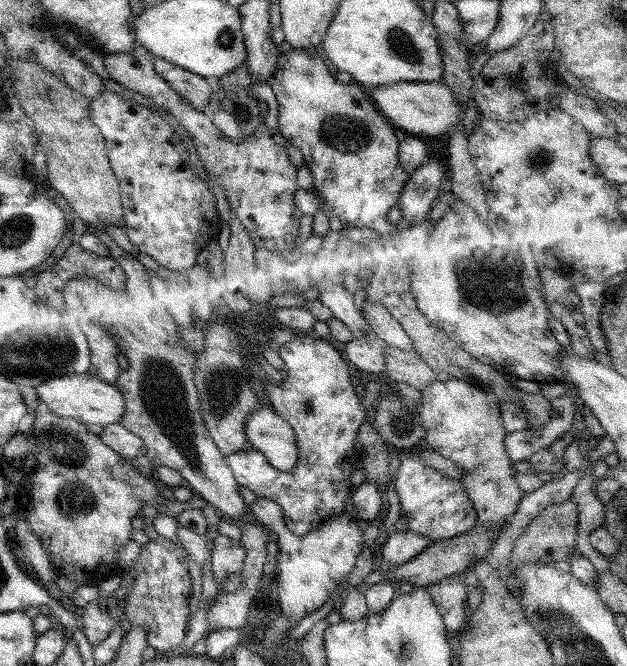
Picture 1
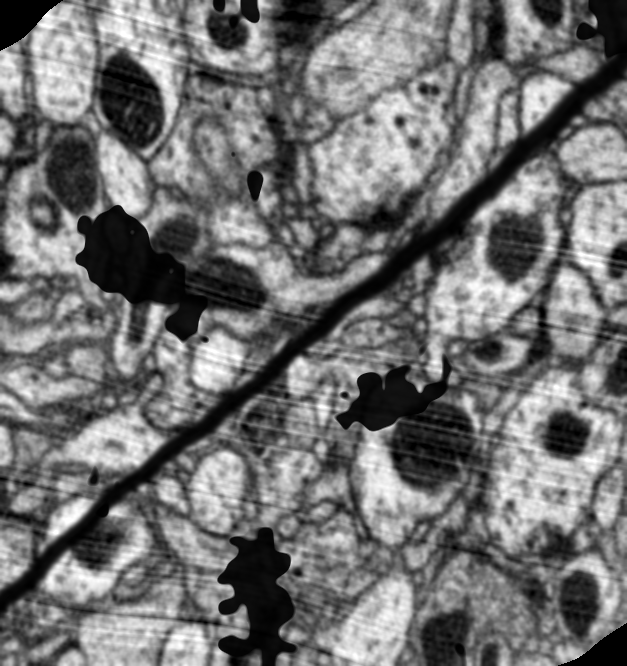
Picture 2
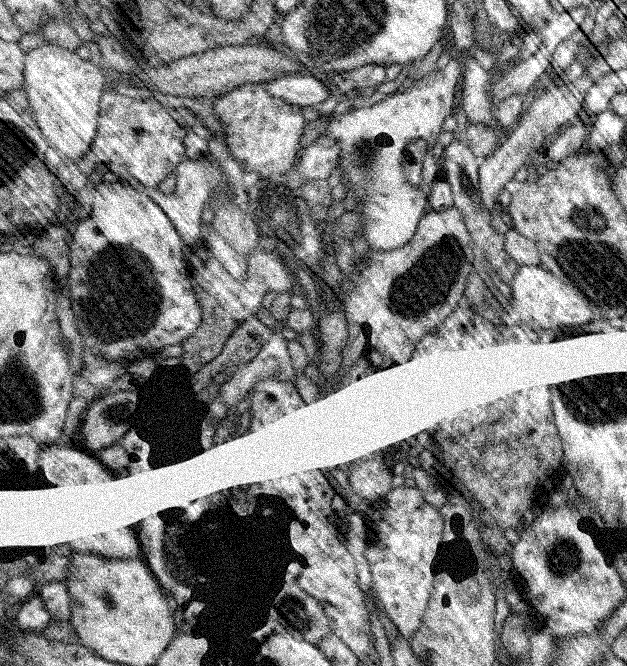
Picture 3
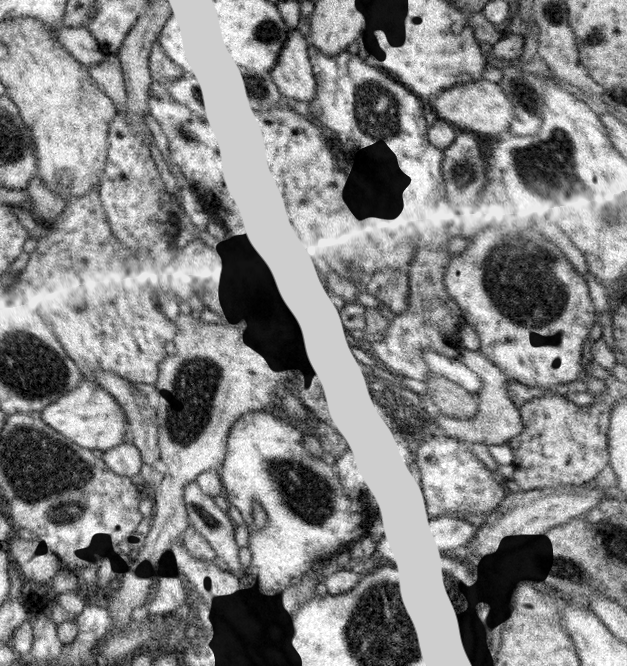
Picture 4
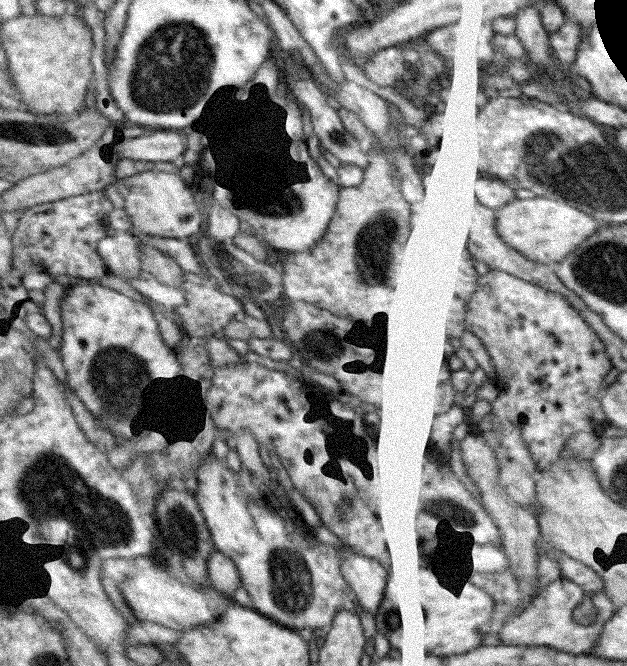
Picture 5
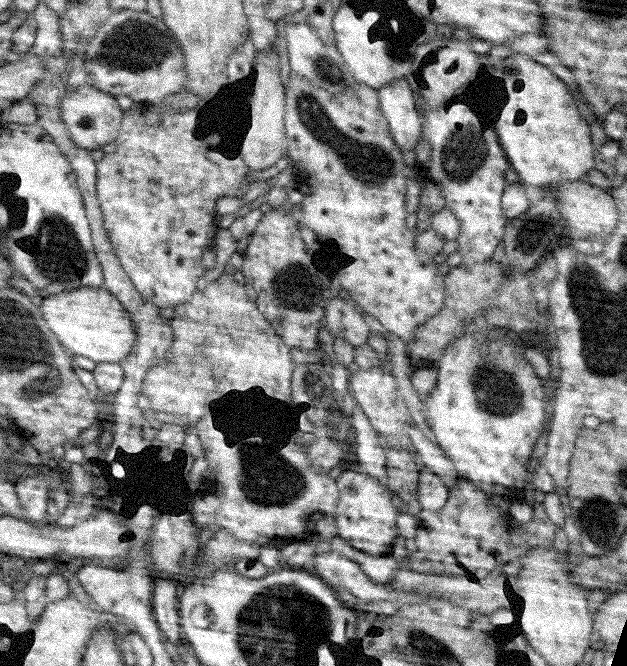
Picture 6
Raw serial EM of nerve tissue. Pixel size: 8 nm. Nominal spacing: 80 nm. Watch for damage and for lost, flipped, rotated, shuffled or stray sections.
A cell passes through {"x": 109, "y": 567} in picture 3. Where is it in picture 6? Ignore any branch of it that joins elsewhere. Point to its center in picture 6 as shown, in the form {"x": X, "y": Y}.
{"x": 542, "y": 134}

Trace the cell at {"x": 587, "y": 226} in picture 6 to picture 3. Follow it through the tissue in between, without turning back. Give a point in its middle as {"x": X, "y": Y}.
{"x": 67, "y": 473}

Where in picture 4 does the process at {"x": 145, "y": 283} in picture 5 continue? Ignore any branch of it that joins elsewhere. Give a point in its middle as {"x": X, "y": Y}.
{"x": 454, "y": 369}

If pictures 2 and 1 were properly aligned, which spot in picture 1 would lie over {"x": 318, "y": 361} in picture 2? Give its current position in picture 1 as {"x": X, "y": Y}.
{"x": 365, "y": 330}

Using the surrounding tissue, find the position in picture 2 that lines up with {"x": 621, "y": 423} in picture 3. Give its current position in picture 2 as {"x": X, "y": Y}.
{"x": 135, "y": 63}

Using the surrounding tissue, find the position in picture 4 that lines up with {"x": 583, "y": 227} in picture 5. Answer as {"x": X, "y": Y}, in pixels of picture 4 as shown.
{"x": 60, "y": 413}

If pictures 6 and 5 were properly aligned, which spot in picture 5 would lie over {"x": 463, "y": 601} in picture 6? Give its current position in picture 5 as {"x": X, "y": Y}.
{"x": 30, "y": 184}

